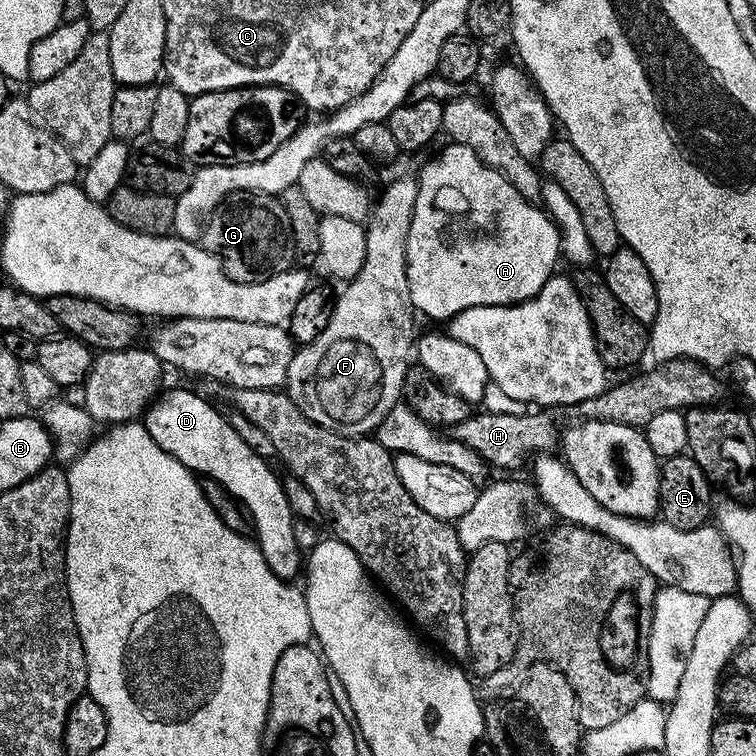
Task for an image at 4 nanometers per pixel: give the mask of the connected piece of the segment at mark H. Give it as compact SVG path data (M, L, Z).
M532 410L529 416L515 416L512 412L479 412L468 416L466 422L453 426L450 436L476 451L493 469L516 468L533 454L548 454L557 447L558 428L556 432L556 420L548 413L551 411Z

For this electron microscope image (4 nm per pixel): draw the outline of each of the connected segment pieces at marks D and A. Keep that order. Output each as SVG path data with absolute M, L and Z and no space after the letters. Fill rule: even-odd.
M184 388L173 392L161 391L148 405L143 417L144 429L178 462L182 462L194 474L217 480L237 501L242 502L254 529L254 539L266 558L266 566L274 570L279 580L295 581L302 572L302 551L295 542L297 521L286 502L286 494L281 477L272 473L273 465L263 460L236 431L229 426L223 415L219 416L206 401Z
M449 143L437 154L421 172L418 172L418 198L414 202L414 218L410 222L410 234L406 242L406 278L408 279L408 299L411 307L417 313L429 316L432 320L447 321L458 315L462 310L470 310L474 306L502 306L503 304L521 304L523 300L532 300L542 290L544 283L557 271L556 260L561 259L560 231L556 223L543 207L537 206L533 201L522 198L502 174L498 174L490 166L486 166L470 150L461 144Z

